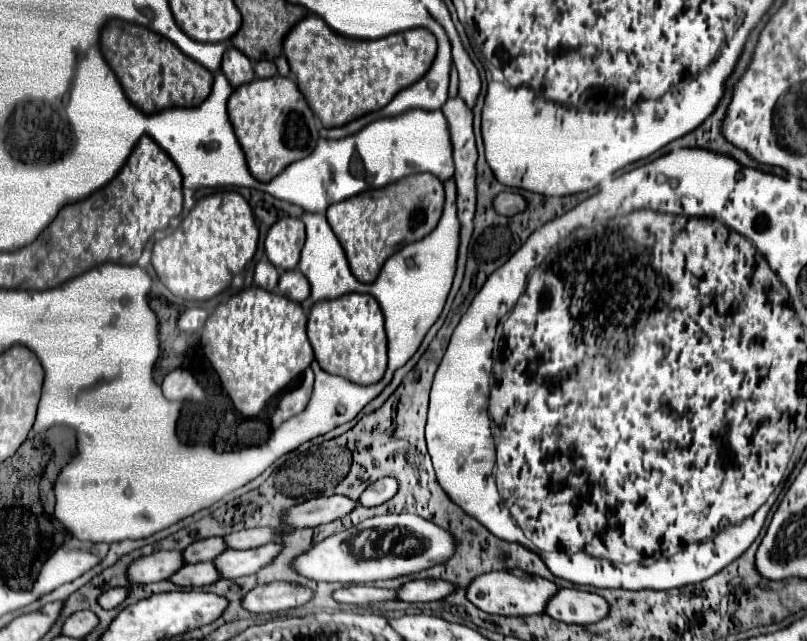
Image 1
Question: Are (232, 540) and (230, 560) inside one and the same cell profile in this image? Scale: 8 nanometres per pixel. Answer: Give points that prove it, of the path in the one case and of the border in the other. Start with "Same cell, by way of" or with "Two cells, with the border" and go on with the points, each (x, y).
Two cells, with the border (226, 549), (254, 549), (255, 547), (260, 547), (261, 545), (266, 545), (267, 543), (275, 541)

